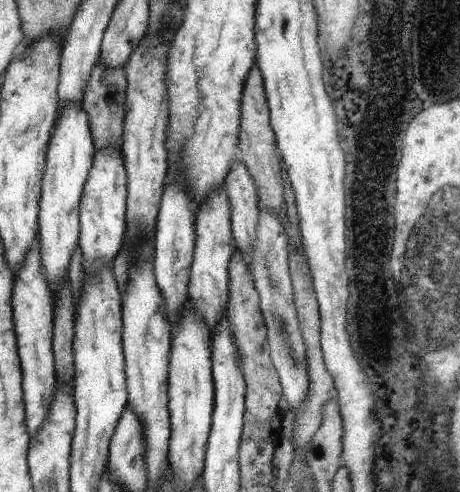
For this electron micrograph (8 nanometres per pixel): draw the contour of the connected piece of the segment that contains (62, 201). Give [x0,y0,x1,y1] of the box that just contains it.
[39,104,96,290]

